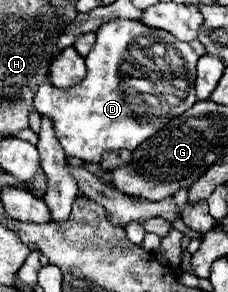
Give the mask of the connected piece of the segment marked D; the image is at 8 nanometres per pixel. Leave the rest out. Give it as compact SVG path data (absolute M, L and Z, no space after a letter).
M116 18L98 28L92 52L86 56L86 78L72 88L54 88L50 82L40 84L34 96L34 108L52 120L54 132L68 156L76 156L84 162L100 162L106 150L134 150L164 128L172 118L192 108L198 100L194 92L196 62L198 54L192 46L176 40L170 32L144 26L138 20Z

